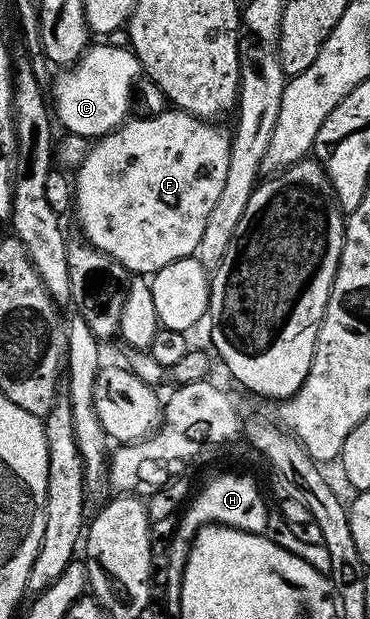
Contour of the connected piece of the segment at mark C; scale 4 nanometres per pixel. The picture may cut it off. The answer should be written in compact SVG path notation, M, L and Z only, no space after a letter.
M91 45L73 66L65 67L59 73L62 75L53 79L52 110L57 121L62 121L63 131L97 140L127 121L140 67L134 51L122 46Z

